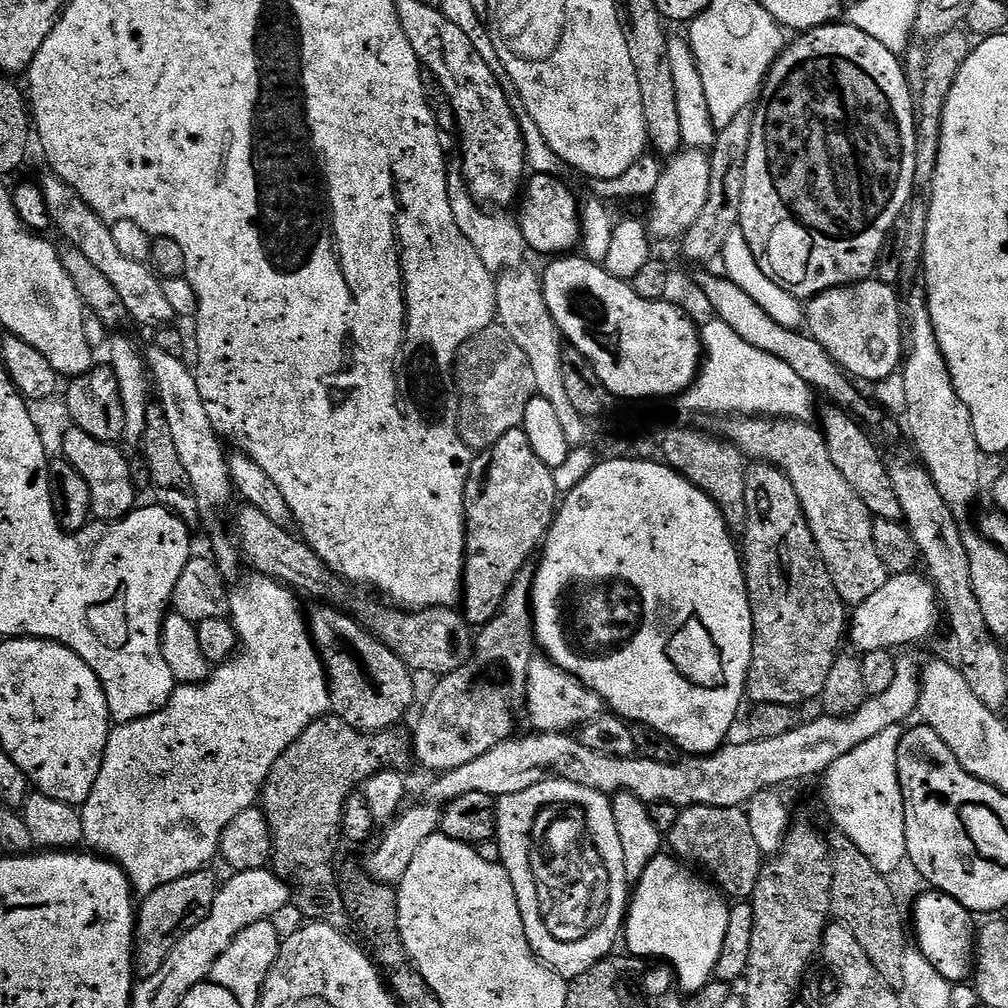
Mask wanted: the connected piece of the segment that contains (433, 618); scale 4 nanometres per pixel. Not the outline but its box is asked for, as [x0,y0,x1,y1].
[371,609,474,677]

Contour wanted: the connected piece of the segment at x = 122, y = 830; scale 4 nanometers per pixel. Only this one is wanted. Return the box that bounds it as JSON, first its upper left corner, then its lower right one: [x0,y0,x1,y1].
[82,575,332,897]

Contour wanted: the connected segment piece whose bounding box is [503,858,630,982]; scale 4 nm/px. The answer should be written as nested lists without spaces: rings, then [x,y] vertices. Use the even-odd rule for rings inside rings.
[[[508,858],[503,861],[503,865],[506,874],[510,874],[510,882],[514,882],[514,890],[518,898],[518,910],[522,910],[522,926],[526,930],[526,942],[530,942],[532,952],[541,964],[545,964],[547,968],[553,968],[559,976],[563,976],[565,980],[571,982],[576,977],[583,975],[584,972],[589,972],[600,960],[609,959],[617,951],[616,943],[621,943],[622,933],[625,931],[625,917],[628,915],[630,899],[628,894],[625,895],[622,892],[618,892],[618,890],[612,890],[608,895],[604,916],[601,918],[600,924],[581,940],[565,942],[558,938],[557,933],[553,929],[551,932],[548,929],[547,922],[540,917],[540,904],[542,908],[542,902],[547,902],[550,898],[558,895],[555,879],[538,875],[538,862],[534,858]]]

